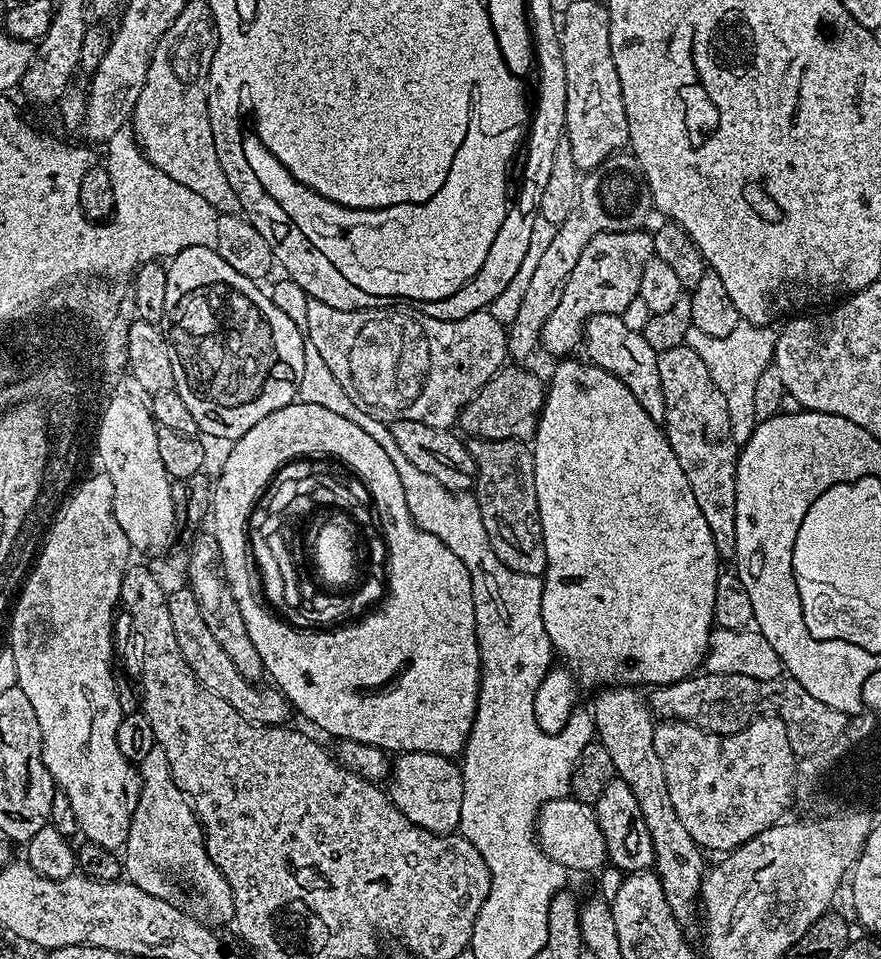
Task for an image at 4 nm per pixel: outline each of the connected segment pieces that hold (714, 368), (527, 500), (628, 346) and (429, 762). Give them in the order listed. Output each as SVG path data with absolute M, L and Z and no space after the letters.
M740 321L730 334L722 338L709 336L695 326L686 332L684 343L702 359L714 378L714 384L726 396L731 437L738 444L749 441L756 429L758 421L754 410L754 387L757 386L758 375L773 363L777 335L773 325L757 325L748 321Z
M518 440L471 441L470 460L474 465L474 495L490 534L494 554L510 570L518 574L543 577L546 570L546 550L534 486L532 449Z
M599 312L586 322L582 348L588 351L587 359L591 363L614 374L614 378L618 378L618 382L622 382L622 386L626 386L626 390L630 390L630 394L638 398L642 410L646 410L646 414L650 414L656 424L663 425L664 399L658 382L658 354L650 346L650 342L646 342L643 332L630 330L620 314Z
M402 752L391 761L387 777L386 795L410 822L422 830L437 834L452 834L461 827L462 798L464 797L464 774L455 759L429 752Z

